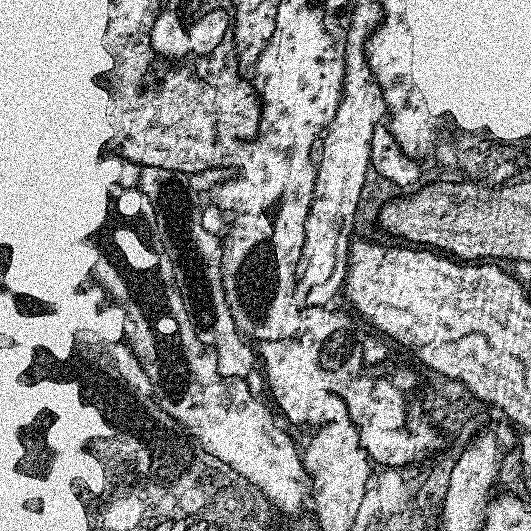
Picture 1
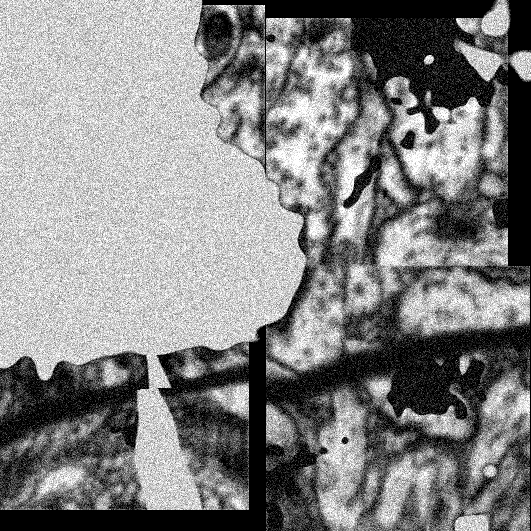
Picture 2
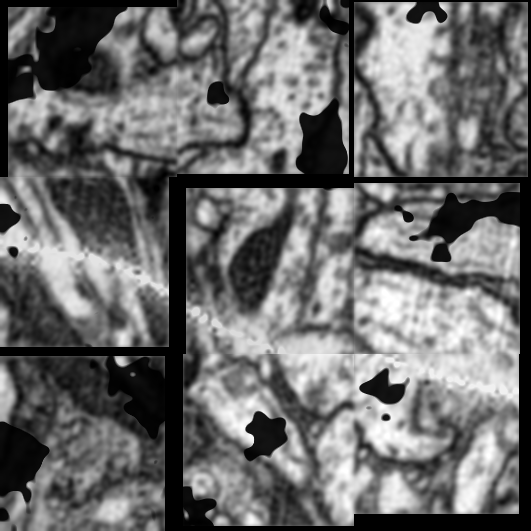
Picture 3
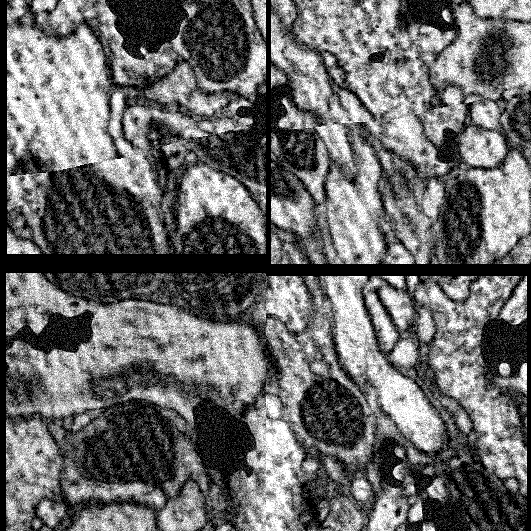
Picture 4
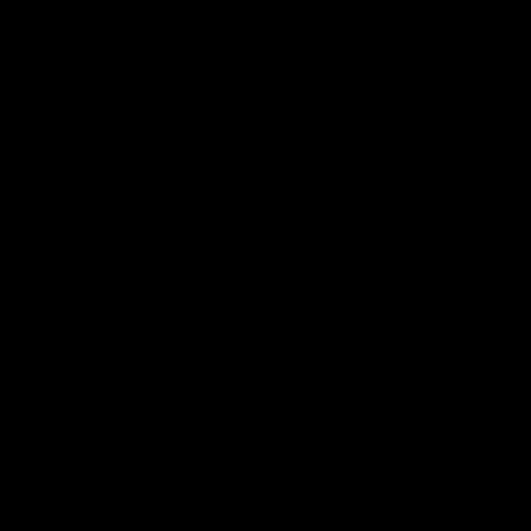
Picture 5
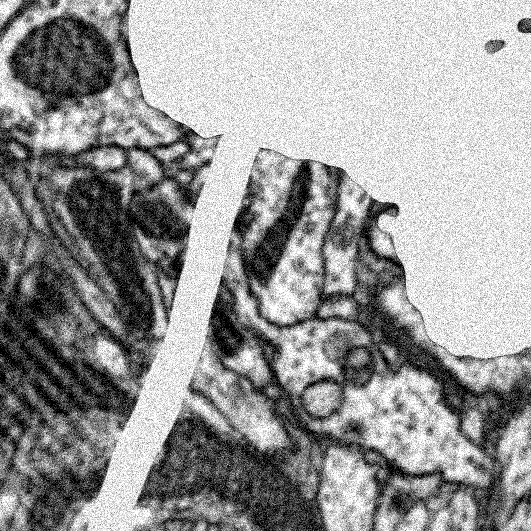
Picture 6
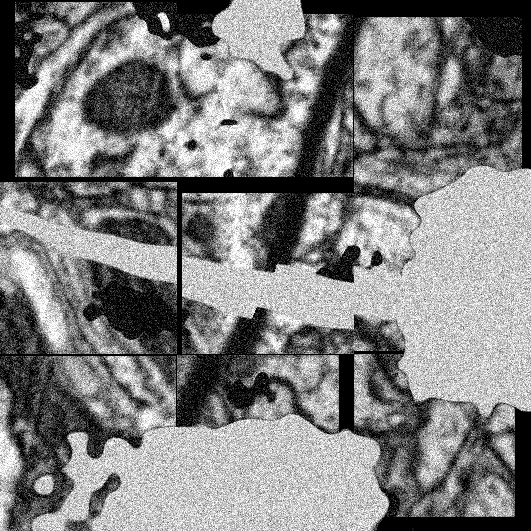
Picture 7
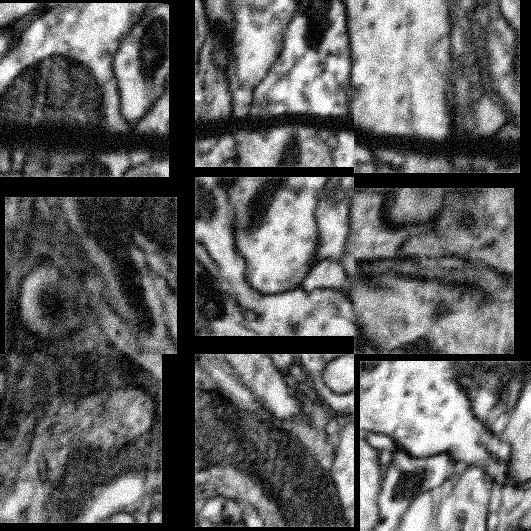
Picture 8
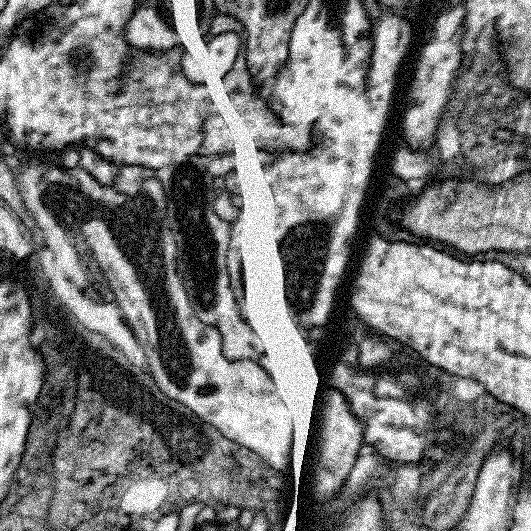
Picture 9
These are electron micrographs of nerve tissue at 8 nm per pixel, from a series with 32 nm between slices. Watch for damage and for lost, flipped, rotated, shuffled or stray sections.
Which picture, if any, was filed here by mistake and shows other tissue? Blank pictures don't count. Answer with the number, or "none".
4

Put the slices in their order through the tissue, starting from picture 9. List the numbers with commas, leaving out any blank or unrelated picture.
9, 1, 3, 7, 2, 6, 8

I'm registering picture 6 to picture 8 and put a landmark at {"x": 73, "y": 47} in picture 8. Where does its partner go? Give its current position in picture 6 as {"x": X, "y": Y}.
{"x": 83, "y": 7}

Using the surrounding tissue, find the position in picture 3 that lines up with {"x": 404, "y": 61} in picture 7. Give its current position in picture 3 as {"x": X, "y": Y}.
{"x": 428, "y": 108}

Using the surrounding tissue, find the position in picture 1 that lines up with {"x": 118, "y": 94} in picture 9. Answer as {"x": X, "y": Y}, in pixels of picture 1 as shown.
{"x": 144, "y": 94}

